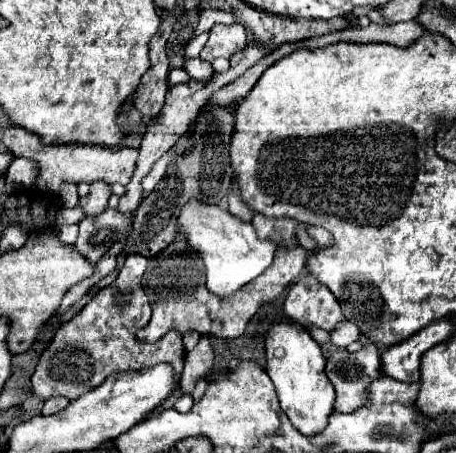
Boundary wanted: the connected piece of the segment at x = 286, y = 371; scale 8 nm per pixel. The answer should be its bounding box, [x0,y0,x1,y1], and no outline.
[266,323,336,437]

